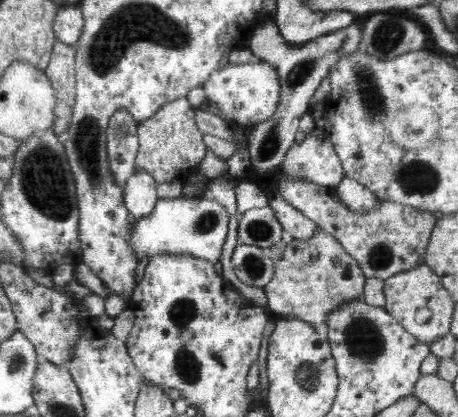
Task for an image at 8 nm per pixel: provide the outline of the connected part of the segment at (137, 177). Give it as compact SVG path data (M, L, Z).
M144 170L136 172L134 176L128 178L123 190L124 206L135 220L152 214L158 202L156 183L152 175L147 174Z

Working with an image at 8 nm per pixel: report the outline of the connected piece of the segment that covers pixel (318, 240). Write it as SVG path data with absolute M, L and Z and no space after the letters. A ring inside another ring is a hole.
M319 227L308 239L294 239L287 244L282 258L275 262L272 280L263 287L263 290L268 299L270 312L278 313L285 319L298 319L315 325L328 323L328 314L335 312L336 308L341 308L354 300L363 300L365 283L366 276L358 261L345 251L332 233L325 232Z

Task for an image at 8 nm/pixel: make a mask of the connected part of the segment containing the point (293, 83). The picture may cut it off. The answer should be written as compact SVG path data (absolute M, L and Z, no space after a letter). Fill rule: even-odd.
M361 18L344 28L336 29L304 44L288 43L280 33L274 20L268 21L251 31L249 47L253 54L262 60L276 66L281 82L280 104L276 112L260 122L247 140L250 153L251 173L258 175L277 174L287 156L288 150L294 144L296 132L299 130L300 117L311 112L312 100L317 89L331 76L332 68L336 67L344 54L359 51L360 36L363 35L364 25Z

